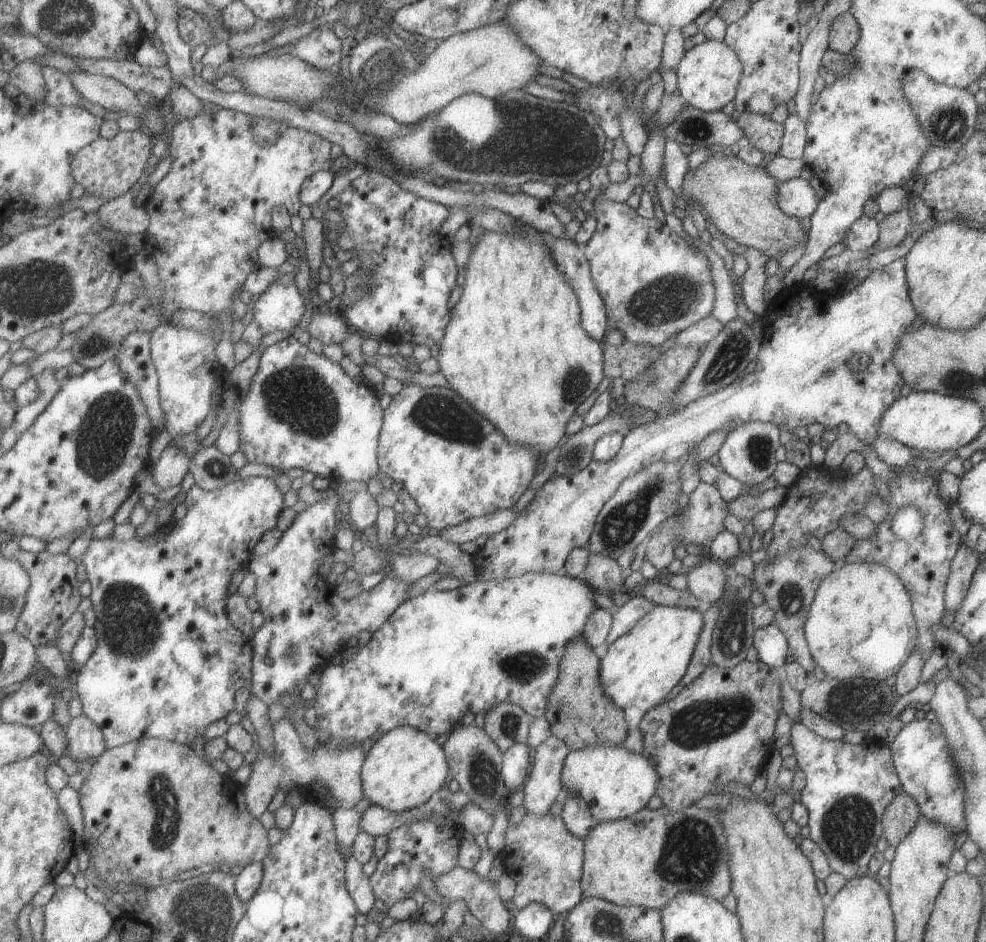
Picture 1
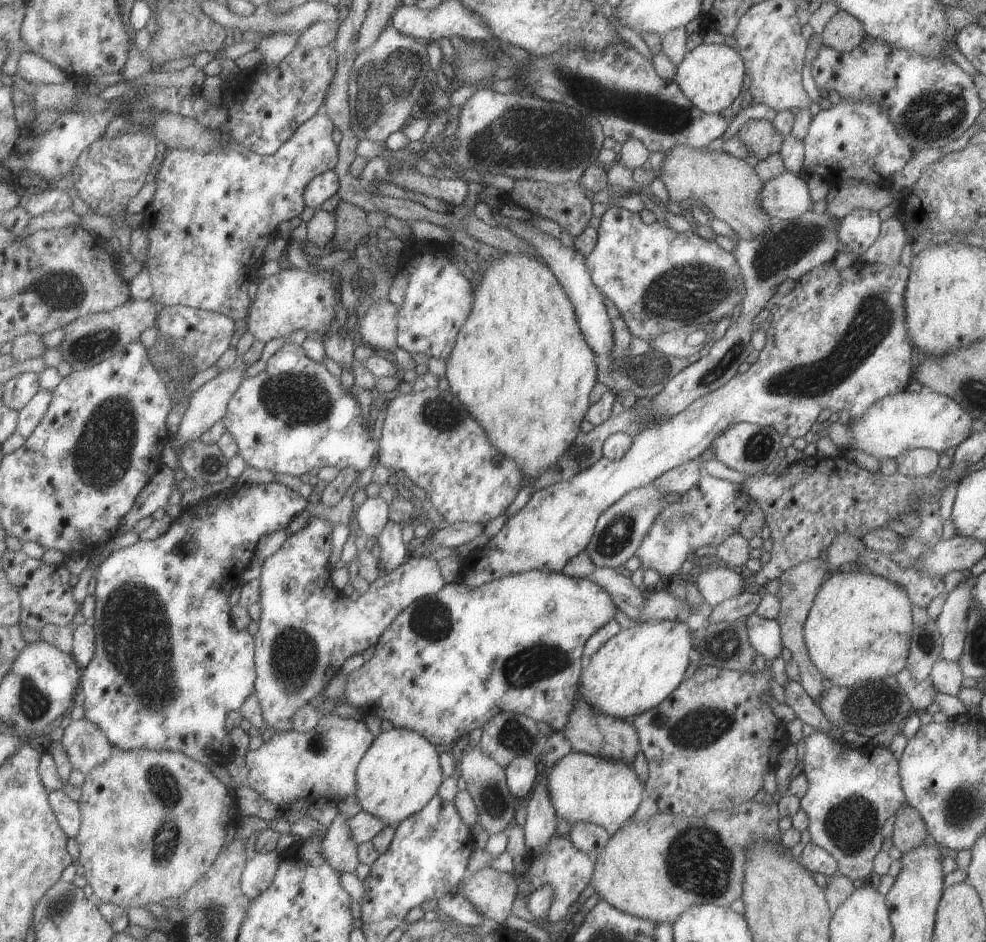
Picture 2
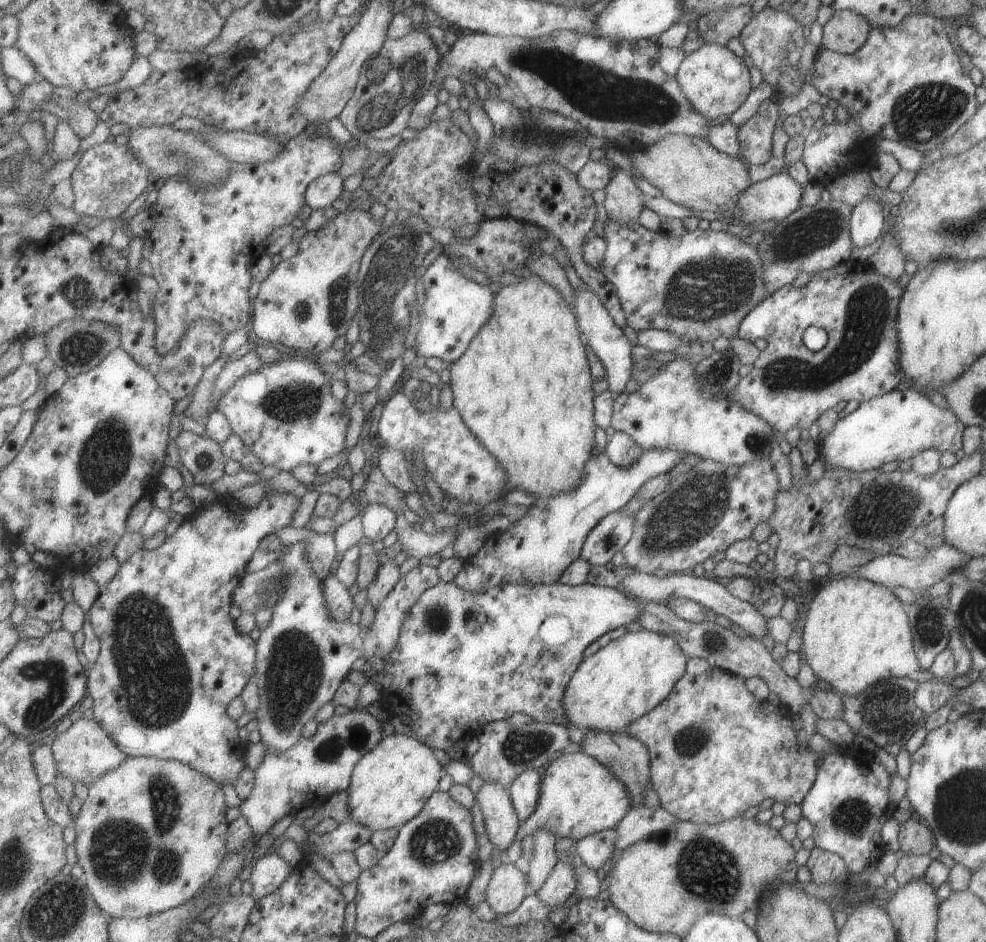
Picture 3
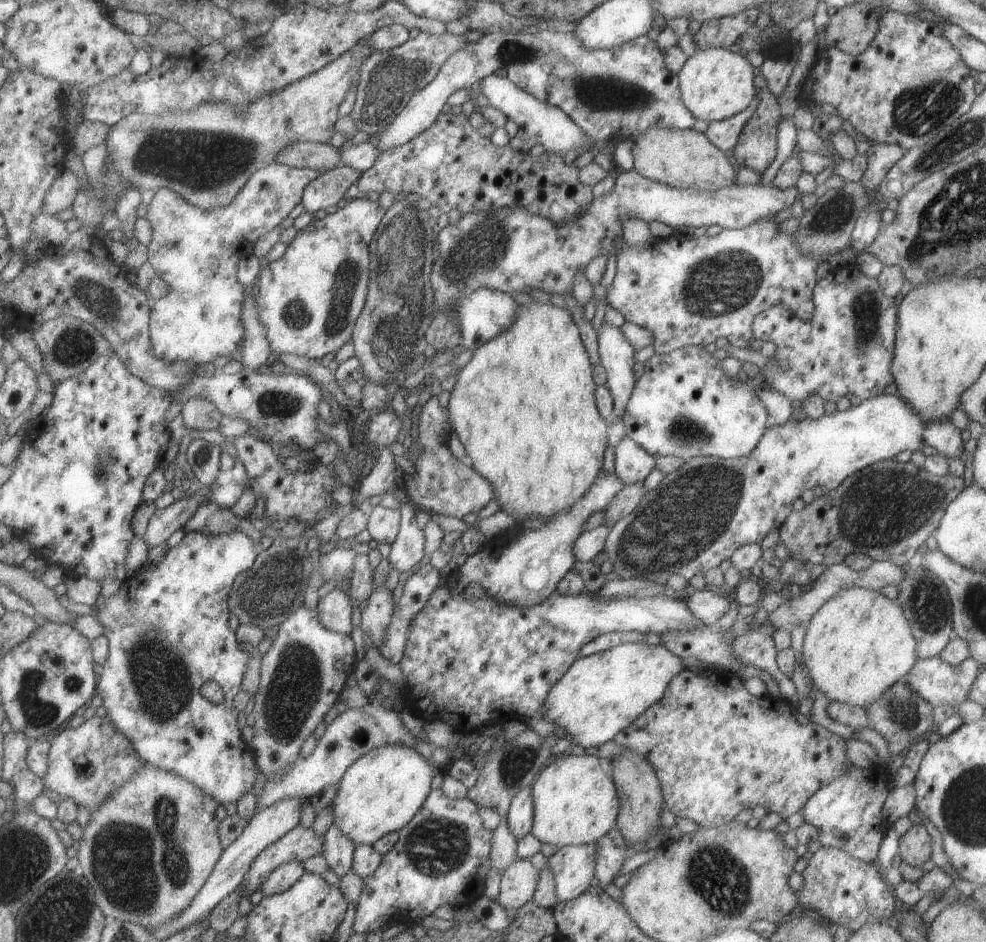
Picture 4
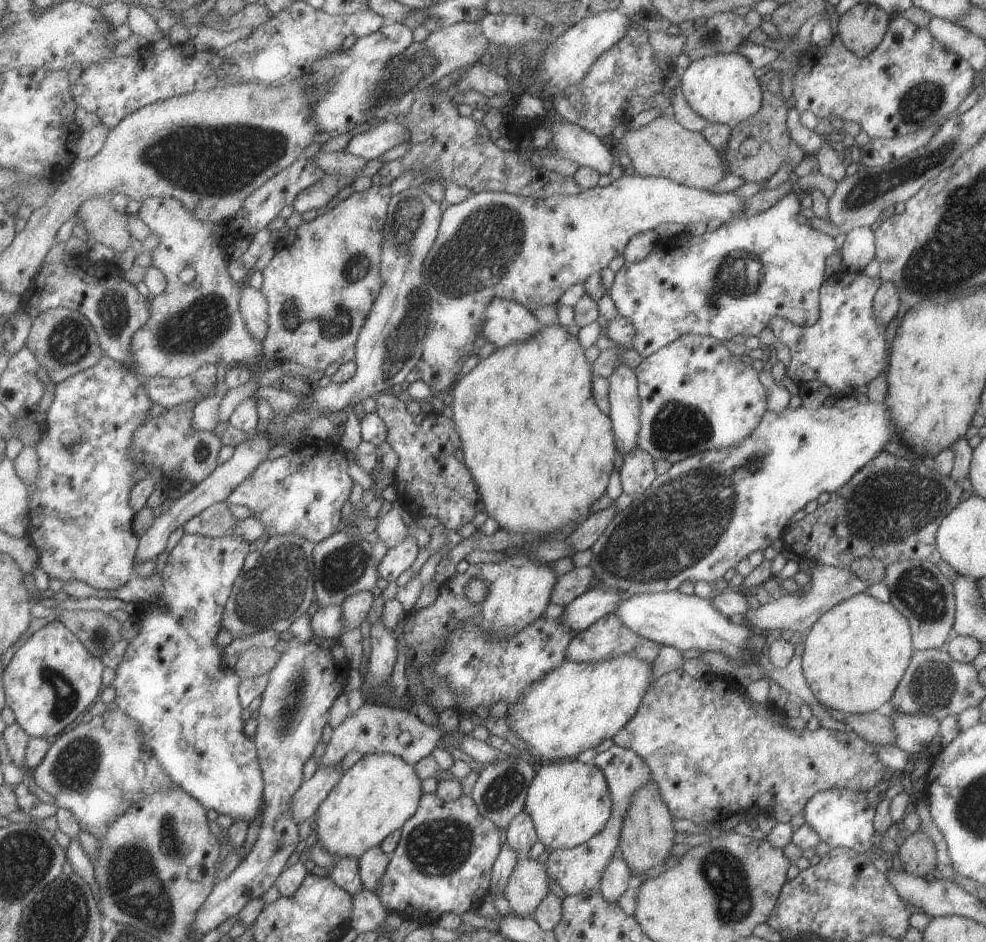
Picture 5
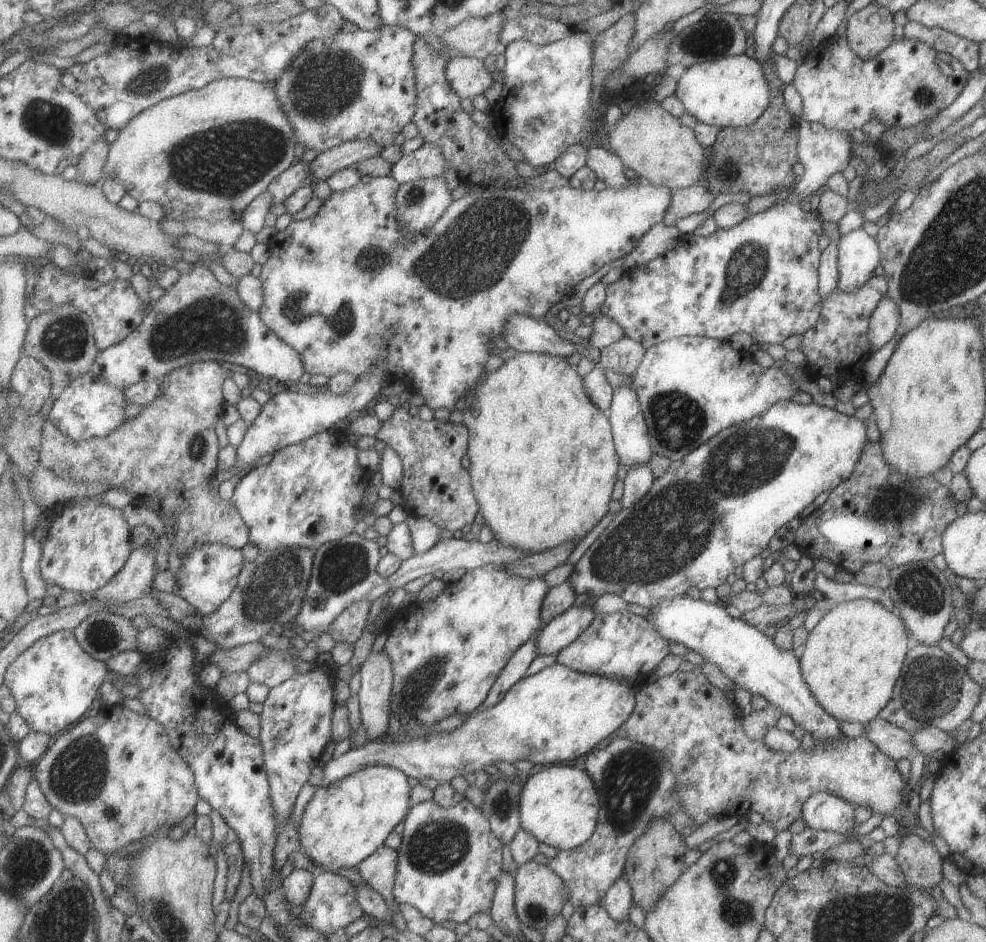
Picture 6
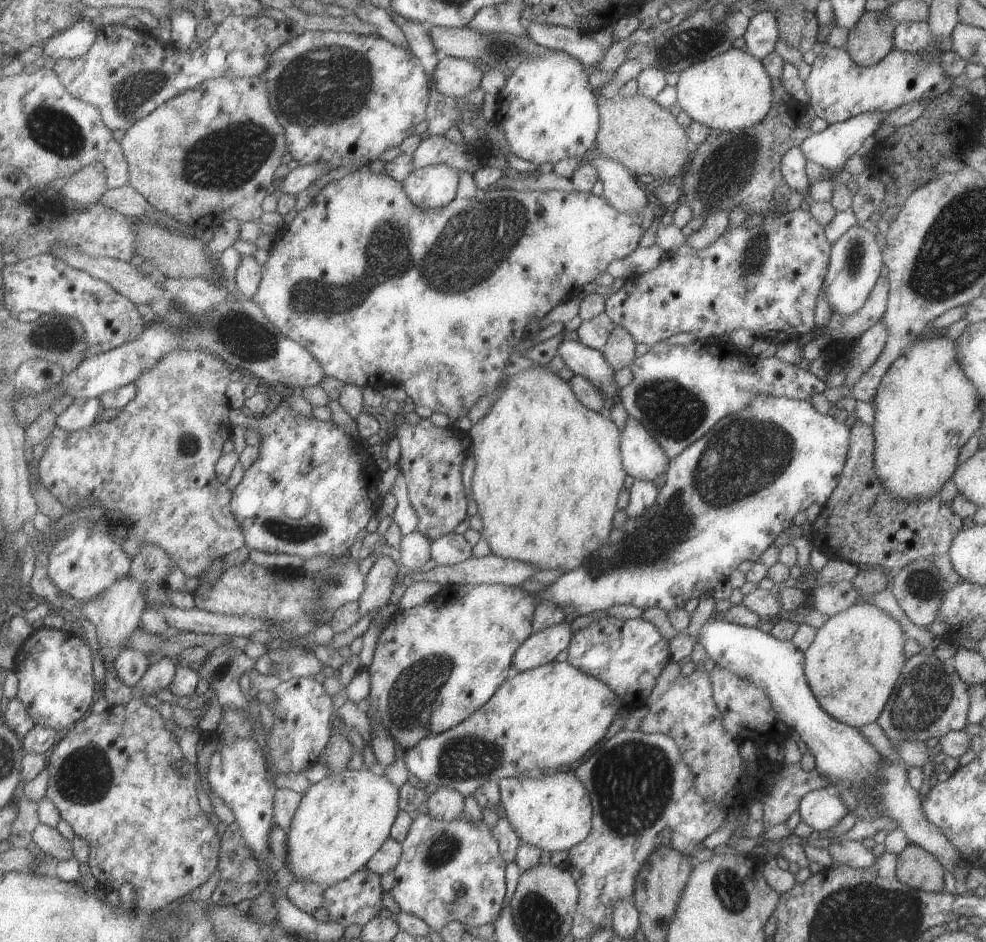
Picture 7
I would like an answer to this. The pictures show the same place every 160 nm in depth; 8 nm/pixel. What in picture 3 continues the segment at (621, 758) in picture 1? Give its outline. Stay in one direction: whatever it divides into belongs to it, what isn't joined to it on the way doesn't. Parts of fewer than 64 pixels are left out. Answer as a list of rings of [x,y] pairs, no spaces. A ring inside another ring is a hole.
[[[583,751],[563,752],[547,766],[540,781],[535,810],[520,822],[516,836],[521,839],[543,829],[549,830],[555,838],[572,838],[576,842],[587,835],[615,828],[630,808],[626,788],[598,760]]]

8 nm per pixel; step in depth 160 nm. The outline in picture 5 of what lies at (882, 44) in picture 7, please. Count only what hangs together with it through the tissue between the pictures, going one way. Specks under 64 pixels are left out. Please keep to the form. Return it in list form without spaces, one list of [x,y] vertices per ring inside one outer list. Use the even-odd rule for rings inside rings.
[[[857,3],[839,16],[836,35],[847,50],[861,58],[881,42],[890,19],[876,4]]]

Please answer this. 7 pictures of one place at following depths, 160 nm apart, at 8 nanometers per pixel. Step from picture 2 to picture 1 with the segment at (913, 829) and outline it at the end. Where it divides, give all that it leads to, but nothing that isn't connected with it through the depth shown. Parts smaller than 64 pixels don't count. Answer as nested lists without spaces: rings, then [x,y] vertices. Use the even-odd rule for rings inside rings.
[[[899,791],[887,805],[882,818],[882,835],[889,845],[896,846],[911,832],[920,810],[913,798]]]

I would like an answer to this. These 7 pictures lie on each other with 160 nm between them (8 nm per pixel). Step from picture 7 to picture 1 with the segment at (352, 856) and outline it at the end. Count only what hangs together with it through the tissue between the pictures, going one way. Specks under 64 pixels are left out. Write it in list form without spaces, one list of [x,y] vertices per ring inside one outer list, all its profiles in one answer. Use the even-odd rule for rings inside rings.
[[[395,727],[376,740],[366,755],[362,768],[364,796],[372,805],[401,813],[425,805],[433,794],[449,780],[448,764],[441,747],[441,740],[434,740],[426,732],[410,727]]]

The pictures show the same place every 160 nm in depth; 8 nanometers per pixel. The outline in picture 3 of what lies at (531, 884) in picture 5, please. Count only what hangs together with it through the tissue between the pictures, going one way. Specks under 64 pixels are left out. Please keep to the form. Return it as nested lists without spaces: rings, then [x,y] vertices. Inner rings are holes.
[[[501,862],[492,872],[485,889],[485,902],[495,914],[513,912],[523,902],[528,888],[527,875],[515,863]]]

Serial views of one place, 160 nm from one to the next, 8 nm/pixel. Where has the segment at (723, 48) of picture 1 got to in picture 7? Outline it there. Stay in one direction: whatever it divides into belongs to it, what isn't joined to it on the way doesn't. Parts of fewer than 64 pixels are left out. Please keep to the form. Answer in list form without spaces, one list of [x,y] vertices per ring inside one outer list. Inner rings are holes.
[[[741,44],[717,56],[697,61],[679,73],[676,103],[692,121],[711,129],[734,131],[757,124],[769,110],[772,84],[765,67]]]

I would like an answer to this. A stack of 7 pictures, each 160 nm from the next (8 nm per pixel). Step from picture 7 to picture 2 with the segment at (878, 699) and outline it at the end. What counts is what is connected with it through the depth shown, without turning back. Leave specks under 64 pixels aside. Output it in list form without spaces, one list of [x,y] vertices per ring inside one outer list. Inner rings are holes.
[[[853,567],[847,573],[833,570],[832,576],[817,590],[804,621],[804,642],[811,663],[822,678],[829,679],[830,683],[837,687],[895,677],[897,672],[905,669],[909,653],[911,630],[914,626],[911,608],[912,604],[906,591],[881,576],[858,567]]]

